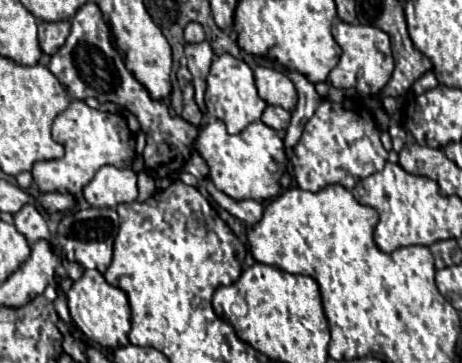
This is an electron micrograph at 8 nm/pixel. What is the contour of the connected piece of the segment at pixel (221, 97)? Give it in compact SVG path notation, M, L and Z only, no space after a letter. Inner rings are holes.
M232 55L214 57L214 61L210 65L210 75L206 81L208 81L208 87L206 87L208 111L212 117L224 121L228 133L240 133L250 123L260 121L262 111L266 107L266 101L262 101L258 97L256 85L254 85L254 73L242 59L236 59Z

